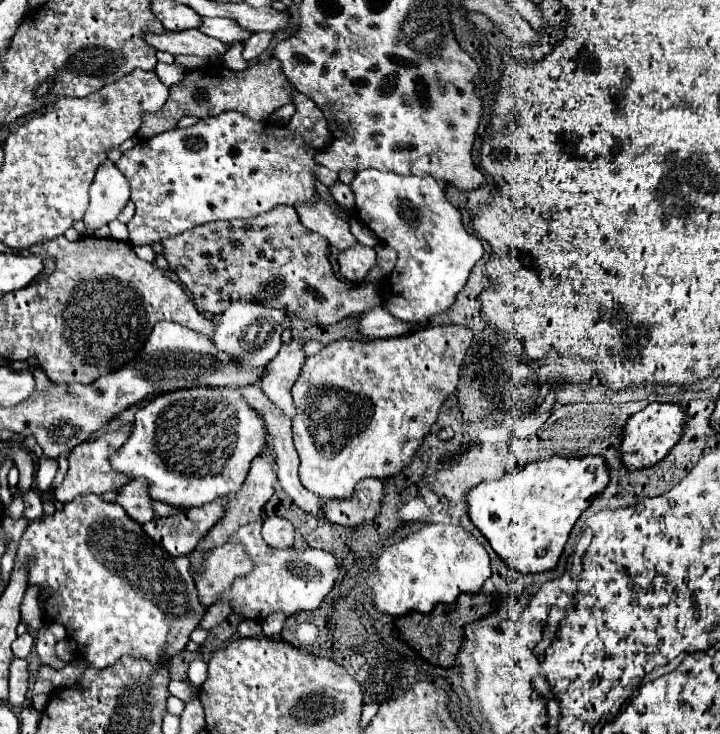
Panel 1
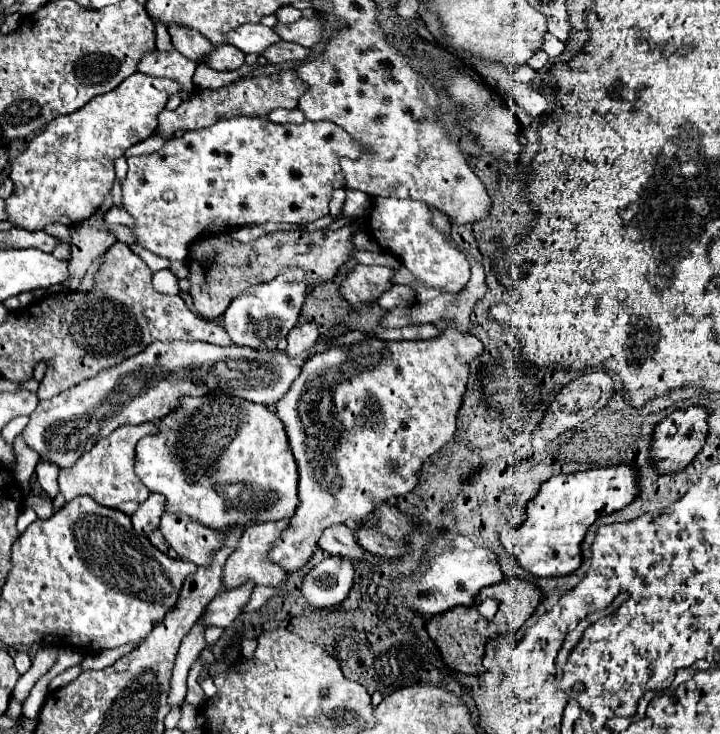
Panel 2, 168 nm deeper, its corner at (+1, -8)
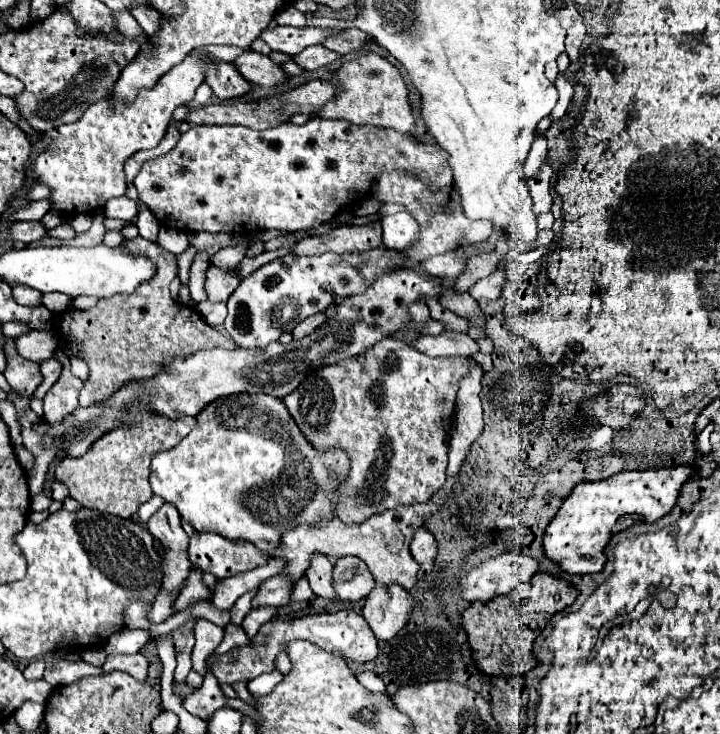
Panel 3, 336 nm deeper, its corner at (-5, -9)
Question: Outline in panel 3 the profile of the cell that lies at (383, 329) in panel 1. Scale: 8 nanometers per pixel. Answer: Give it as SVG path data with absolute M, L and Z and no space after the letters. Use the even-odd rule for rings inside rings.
M443 331L435 337L419 337L413 347L419 351L431 355L431 357L449 357L449 355L459 355L459 357L473 357L479 347L477 341L473 341L469 335L459 335L459 333L449 333Z

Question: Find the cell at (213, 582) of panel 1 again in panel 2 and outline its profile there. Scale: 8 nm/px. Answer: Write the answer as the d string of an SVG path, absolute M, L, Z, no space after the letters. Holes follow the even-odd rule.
M289 520L279 522L263 522L263 524L249 524L245 528L245 534L239 540L239 546L233 550L233 554L227 558L223 566L223 580L221 580L221 592L229 592L233 588L243 586L245 582L255 582L259 586L281 586L285 580L285 570L271 560L267 560L269 546L279 538L281 530L289 524Z

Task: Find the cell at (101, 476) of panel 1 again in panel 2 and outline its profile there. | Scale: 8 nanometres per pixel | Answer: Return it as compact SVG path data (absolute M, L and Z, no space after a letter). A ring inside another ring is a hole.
M139 424L139 426L121 426L115 432L111 432L107 438L101 438L89 452L85 452L71 468L61 468L59 472L59 492L65 496L65 500L73 500L77 496L91 496L97 504L107 508L117 508L121 502L135 500L143 502L151 492L141 486L141 480L137 478L133 470L135 462L135 444L147 436L155 434L155 424Z

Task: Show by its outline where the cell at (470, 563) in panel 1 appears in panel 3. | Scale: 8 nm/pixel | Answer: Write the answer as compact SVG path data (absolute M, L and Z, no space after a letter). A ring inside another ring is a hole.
M503 553L491 561L481 563L479 567L471 569L459 583L459 597L465 601L491 601L493 597L499 595L507 595L511 593L519 583L529 581L535 573L539 571L539 563L529 557L529 555L521 555L521 553Z

